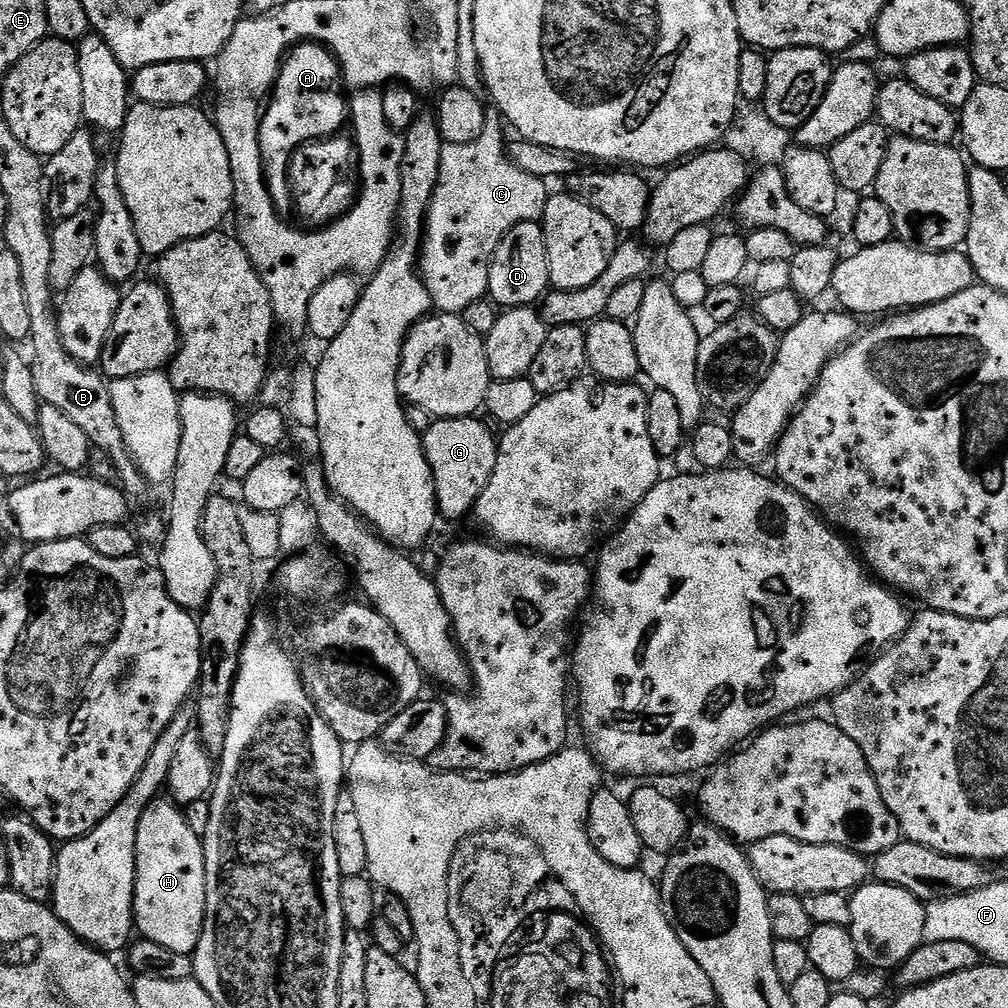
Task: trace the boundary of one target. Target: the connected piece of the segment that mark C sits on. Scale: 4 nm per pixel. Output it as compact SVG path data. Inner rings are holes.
M496 122L489 123L488 127L484 129L482 138L478 138L469 144L450 144L445 143L442 152L442 163L439 166L438 186L435 187L435 192L431 198L431 205L428 207L428 214L425 220L424 242L421 247L421 260L419 262L420 273L424 279L424 284L430 290L433 307L443 315L461 315L470 302L475 300L483 300L488 296L488 275L492 269L492 259L496 256L498 246L504 240L504 236L515 226L527 220L536 222L543 217L546 206L548 205L548 198L550 195L549 185L543 180L539 180L536 176L532 176L526 170L519 168L512 159L510 159L506 152L506 140L504 144L504 132L496 125Z

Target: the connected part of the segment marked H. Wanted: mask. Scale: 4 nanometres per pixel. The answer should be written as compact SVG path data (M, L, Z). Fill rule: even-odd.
M157 798L152 801L146 814L142 814L142 822L138 822L135 927L143 939L158 942L158 946L166 946L166 950L174 950L178 954L192 954L200 941L200 932L204 929L205 910L206 866L201 837L196 836L194 830L190 830L188 817L182 811L181 805L168 798Z

